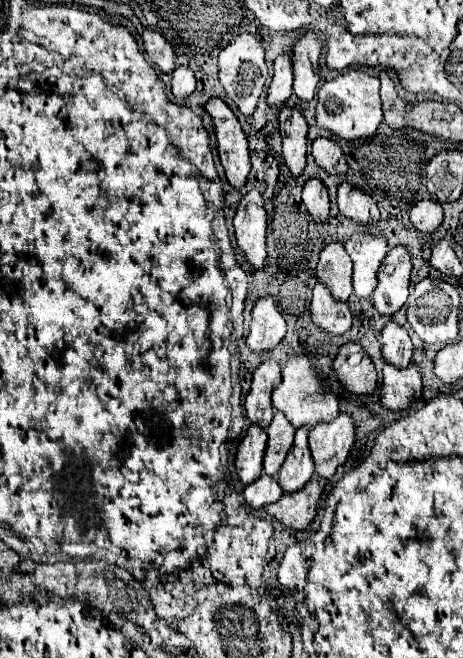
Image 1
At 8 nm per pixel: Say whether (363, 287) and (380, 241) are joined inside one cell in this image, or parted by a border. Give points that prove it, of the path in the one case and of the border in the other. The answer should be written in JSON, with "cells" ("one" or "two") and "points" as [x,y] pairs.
{"cells":"one","points":[[361,263]]}

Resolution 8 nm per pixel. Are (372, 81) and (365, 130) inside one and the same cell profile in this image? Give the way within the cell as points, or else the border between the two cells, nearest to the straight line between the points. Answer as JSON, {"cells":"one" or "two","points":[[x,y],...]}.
{"cells":"one","points":[[357,115]]}

